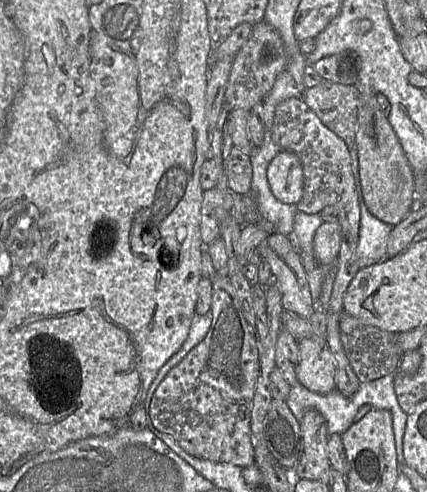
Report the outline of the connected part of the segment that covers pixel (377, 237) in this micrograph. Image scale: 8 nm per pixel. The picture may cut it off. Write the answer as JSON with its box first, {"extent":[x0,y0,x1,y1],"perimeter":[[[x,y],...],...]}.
{"extent":[349,147,393,269],"perimeter":[[[354,147],[349,150],[349,152],[355,189],[360,207],[359,239],[356,254],[357,262],[361,269],[380,263],[388,258],[386,254],[386,245],[393,226],[381,222],[368,211],[362,196],[358,151],[356,147]]]}

